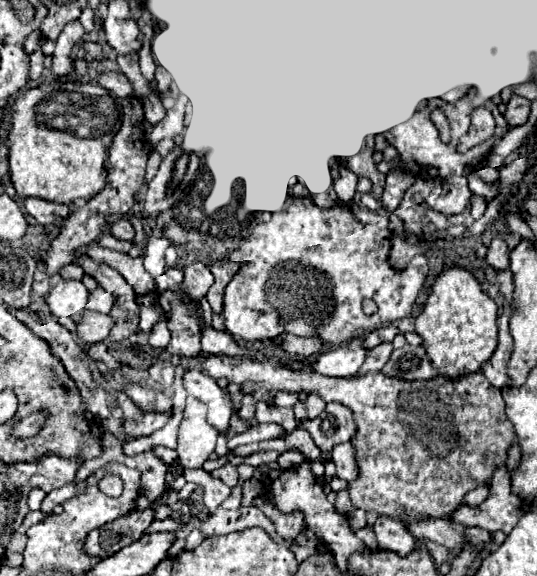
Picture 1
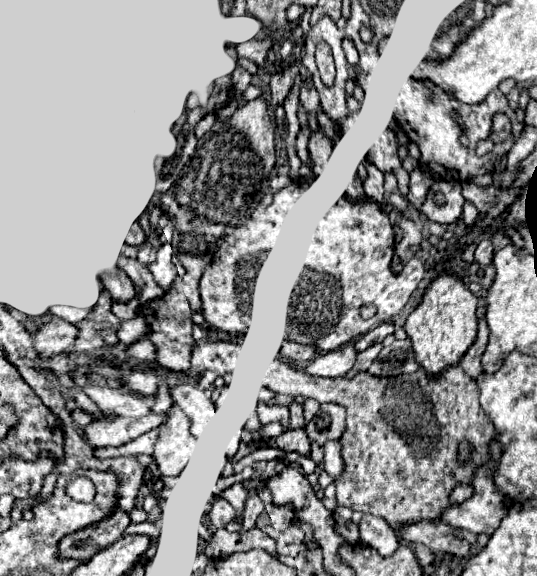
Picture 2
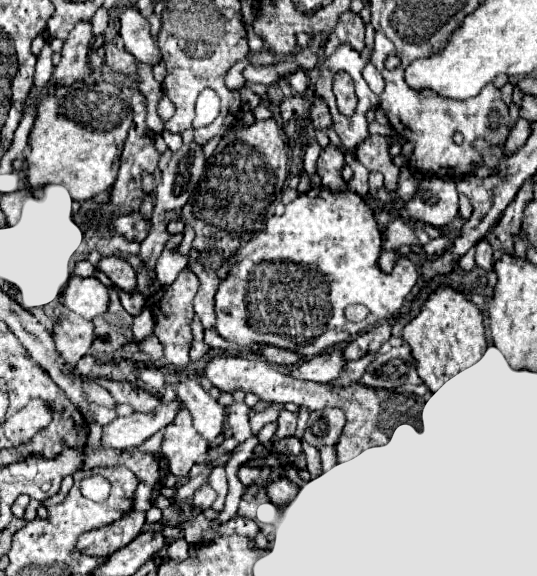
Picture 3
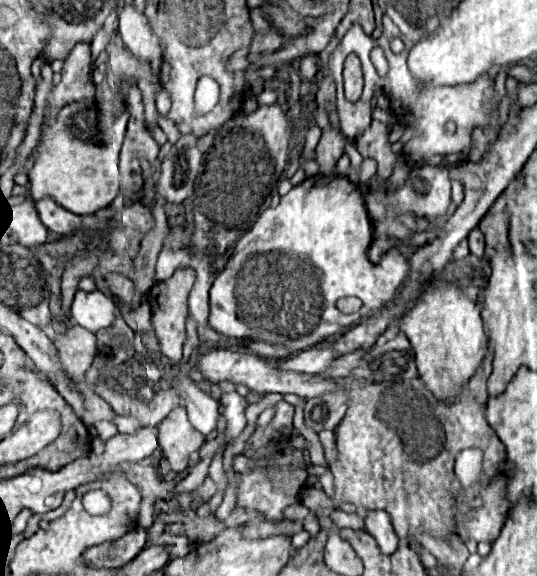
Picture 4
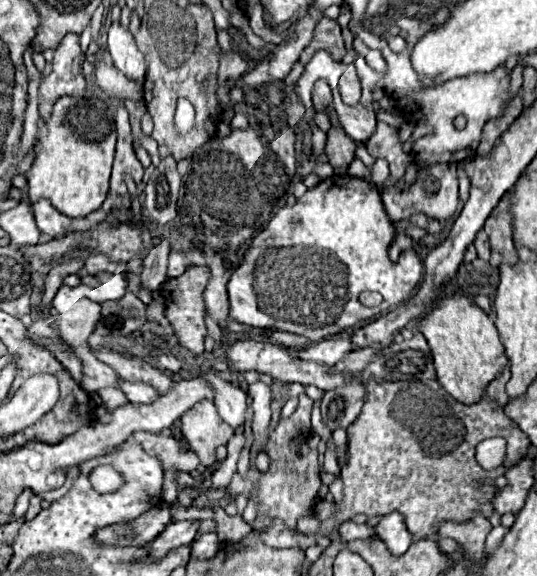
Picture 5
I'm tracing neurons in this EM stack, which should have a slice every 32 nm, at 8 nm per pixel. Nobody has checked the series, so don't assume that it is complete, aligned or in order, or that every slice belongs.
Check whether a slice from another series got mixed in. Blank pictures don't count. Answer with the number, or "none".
none

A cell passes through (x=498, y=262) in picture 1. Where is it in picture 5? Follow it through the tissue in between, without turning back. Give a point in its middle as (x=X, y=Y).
(x=482, y=245)

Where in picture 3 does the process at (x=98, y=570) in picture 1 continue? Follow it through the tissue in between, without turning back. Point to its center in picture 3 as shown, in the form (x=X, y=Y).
(x=122, y=565)

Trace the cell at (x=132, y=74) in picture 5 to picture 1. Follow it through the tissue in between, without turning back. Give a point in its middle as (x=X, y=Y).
(x=121, y=29)

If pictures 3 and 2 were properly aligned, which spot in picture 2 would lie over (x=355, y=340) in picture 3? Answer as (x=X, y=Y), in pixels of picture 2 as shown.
(x=363, y=336)

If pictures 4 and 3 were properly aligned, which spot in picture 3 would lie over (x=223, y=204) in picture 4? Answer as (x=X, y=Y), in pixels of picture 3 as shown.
(x=225, y=211)

